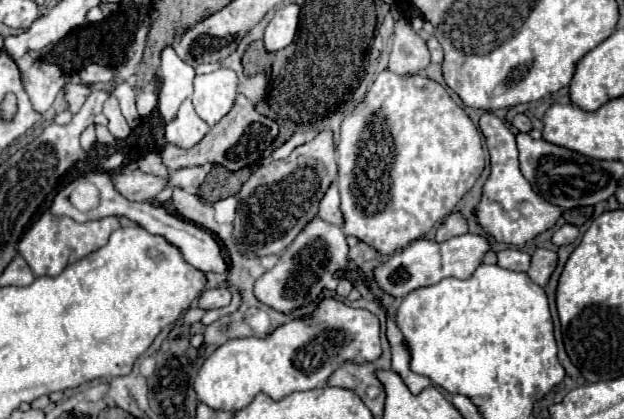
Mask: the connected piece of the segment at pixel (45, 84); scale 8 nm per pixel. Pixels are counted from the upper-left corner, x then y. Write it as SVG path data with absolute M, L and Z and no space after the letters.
M31 55L21 57L17 61L17 67L21 71L25 93L35 105L35 111L45 113L53 105L61 87L65 85L63 71L53 63L37 61Z

